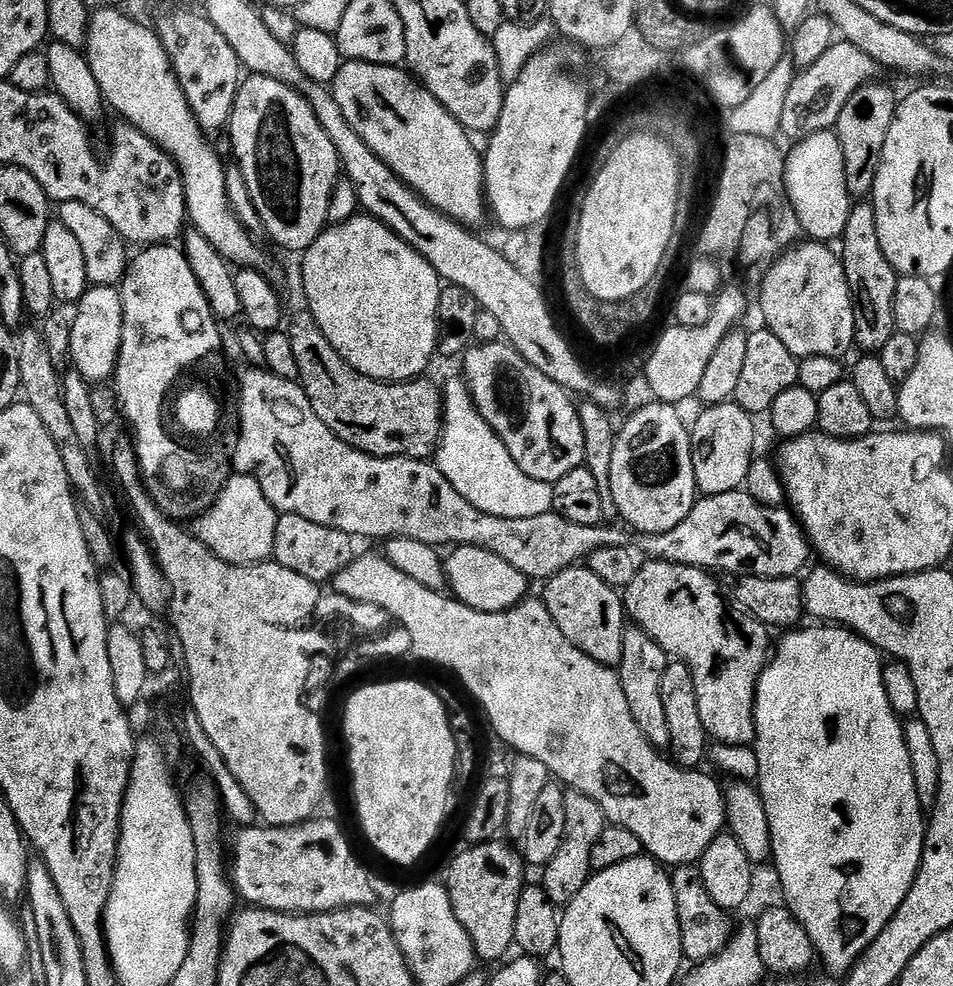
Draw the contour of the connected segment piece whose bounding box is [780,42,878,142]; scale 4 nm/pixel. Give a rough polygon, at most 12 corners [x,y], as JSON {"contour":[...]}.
{"contour":[[833,43],[786,94],[788,142],[835,129],[877,79],[874,58]]}

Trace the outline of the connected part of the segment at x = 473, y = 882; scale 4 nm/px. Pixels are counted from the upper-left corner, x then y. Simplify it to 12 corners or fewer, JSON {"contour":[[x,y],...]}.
{"contour":[[511,843],[465,847],[446,879],[475,959],[503,961],[526,865]]}

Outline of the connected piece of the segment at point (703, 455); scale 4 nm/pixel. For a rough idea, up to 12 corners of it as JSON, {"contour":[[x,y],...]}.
{"contour":[[735,402],[690,424],[696,491],[741,491],[757,421]]}

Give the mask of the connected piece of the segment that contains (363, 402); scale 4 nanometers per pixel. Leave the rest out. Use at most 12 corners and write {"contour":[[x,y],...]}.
{"contour":[[301,310],[286,331],[300,387],[342,442],[435,457],[428,378],[363,376]]}

